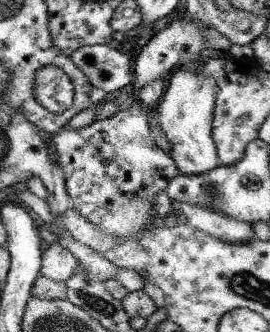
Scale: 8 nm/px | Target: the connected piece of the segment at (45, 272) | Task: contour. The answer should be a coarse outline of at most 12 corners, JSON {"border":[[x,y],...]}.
{"border":[[53,243],[42,256],[40,276],[65,282],[78,260]]}

